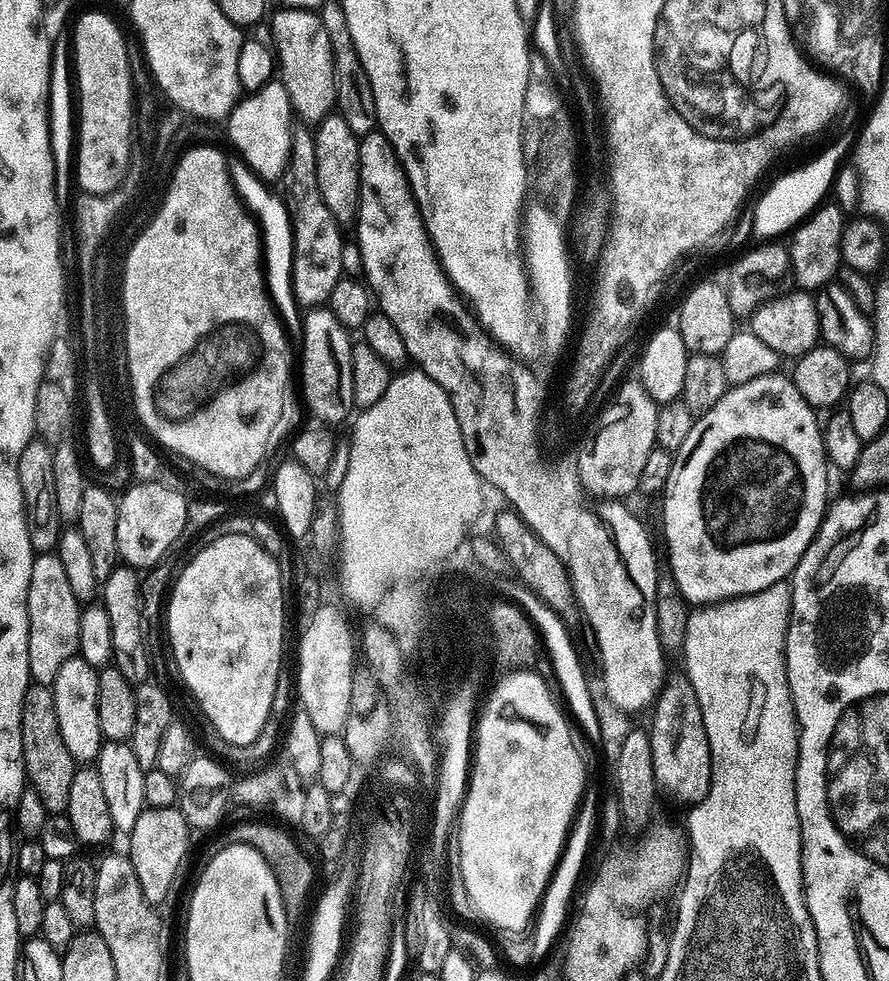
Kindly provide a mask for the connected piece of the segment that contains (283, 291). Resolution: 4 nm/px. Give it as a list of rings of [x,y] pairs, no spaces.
[[[232,158],[228,161],[228,169],[232,175],[232,184],[236,192],[248,207],[249,212],[256,218],[262,237],[262,259],[266,269],[266,283],[272,303],[276,305],[285,329],[293,341],[299,342],[304,338],[304,322],[301,309],[292,293],[292,227],[288,211],[283,199],[271,192],[269,185],[253,172],[251,166],[244,160]]]

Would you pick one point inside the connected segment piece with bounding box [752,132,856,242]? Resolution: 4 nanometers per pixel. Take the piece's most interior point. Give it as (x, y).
(782, 205)

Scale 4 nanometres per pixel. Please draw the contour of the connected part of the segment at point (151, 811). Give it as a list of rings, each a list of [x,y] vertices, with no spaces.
[[[145,807],[144,812],[138,814],[138,822],[134,822],[134,830],[126,834],[126,855],[134,866],[134,874],[138,874],[138,882],[142,885],[142,894],[148,904],[160,906],[171,894],[172,883],[188,856],[188,835],[190,829],[179,807]]]

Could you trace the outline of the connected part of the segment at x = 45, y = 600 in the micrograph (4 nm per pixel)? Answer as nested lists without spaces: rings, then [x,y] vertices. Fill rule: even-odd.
[[[55,551],[41,552],[33,559],[28,587],[28,674],[37,684],[51,686],[58,669],[79,653],[78,622],[82,601],[70,590],[66,569]]]

